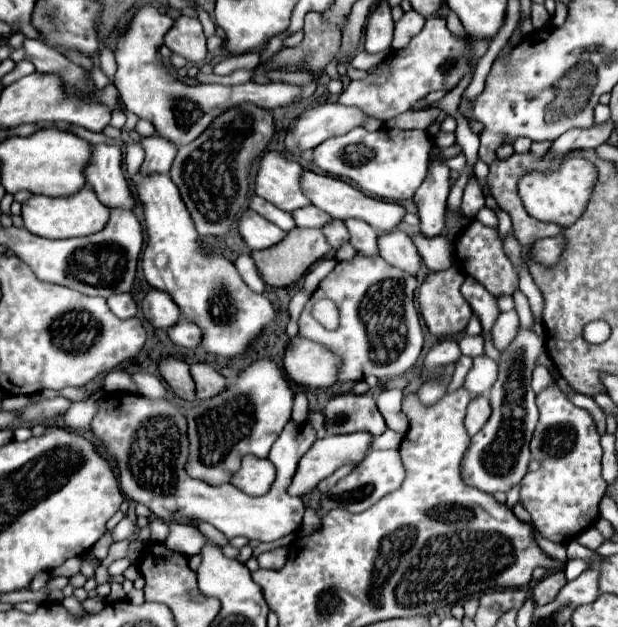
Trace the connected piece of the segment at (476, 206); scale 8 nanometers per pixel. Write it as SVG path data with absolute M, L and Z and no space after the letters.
M472 175L472 177L470 177L470 183L466 183L460 209L462 209L462 213L464 213L466 217L474 217L482 207L484 207L482 187L480 187L480 181L476 179L476 175Z

